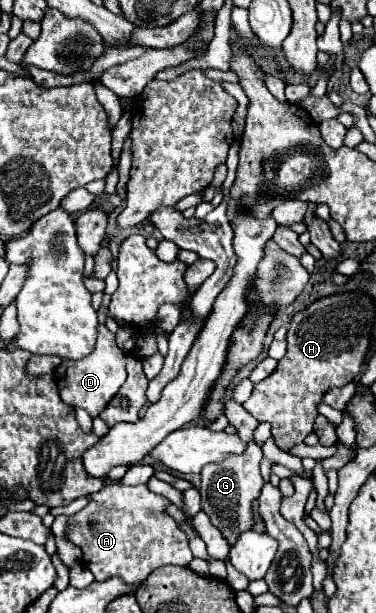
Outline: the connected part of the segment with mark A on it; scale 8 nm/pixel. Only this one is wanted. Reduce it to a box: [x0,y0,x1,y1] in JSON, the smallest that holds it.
[65,484,193,584]

